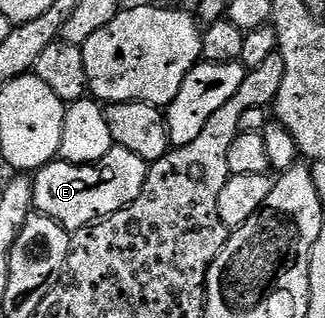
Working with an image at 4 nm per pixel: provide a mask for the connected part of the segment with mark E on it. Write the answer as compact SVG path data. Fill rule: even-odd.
M113 145L100 162L92 166L75 166L63 160L53 160L32 178L32 205L65 230L75 232L91 226L126 209L142 192L146 184L149 163L143 162L134 152Z

